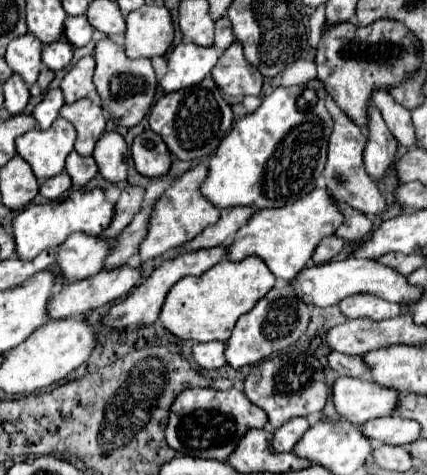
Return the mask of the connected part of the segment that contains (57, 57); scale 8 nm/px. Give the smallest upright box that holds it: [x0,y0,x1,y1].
[42,37,72,71]

